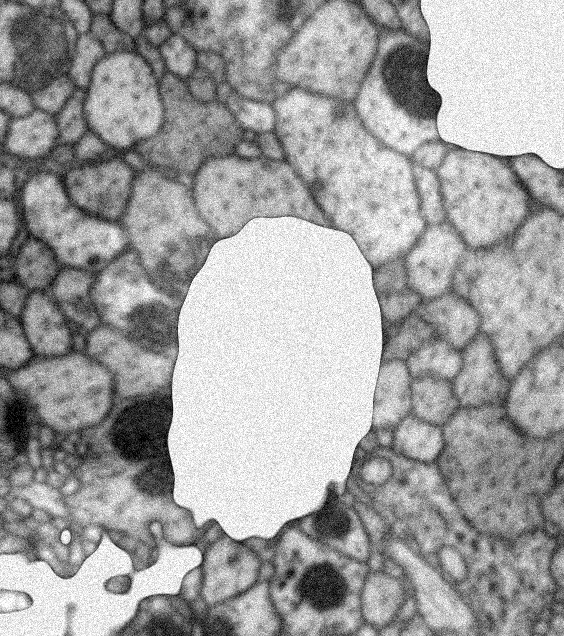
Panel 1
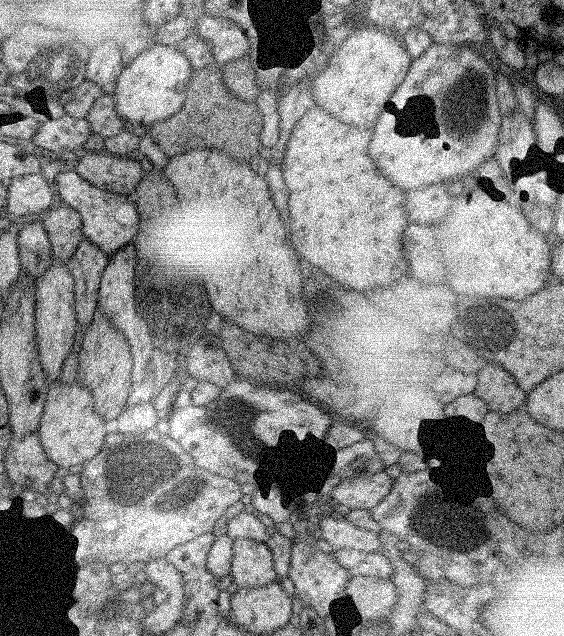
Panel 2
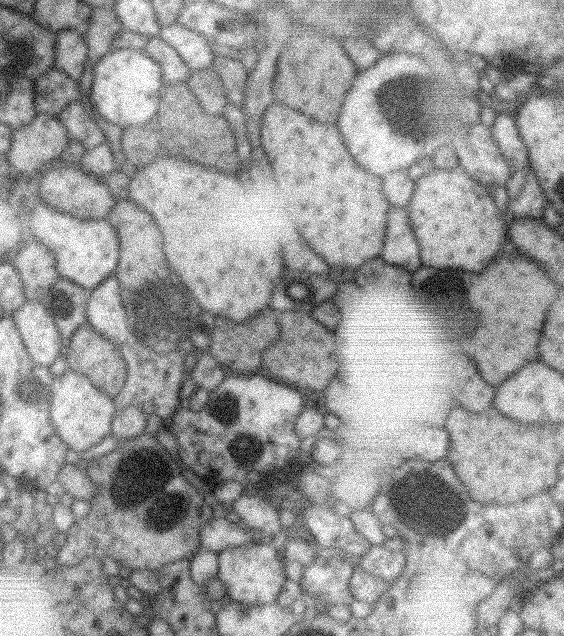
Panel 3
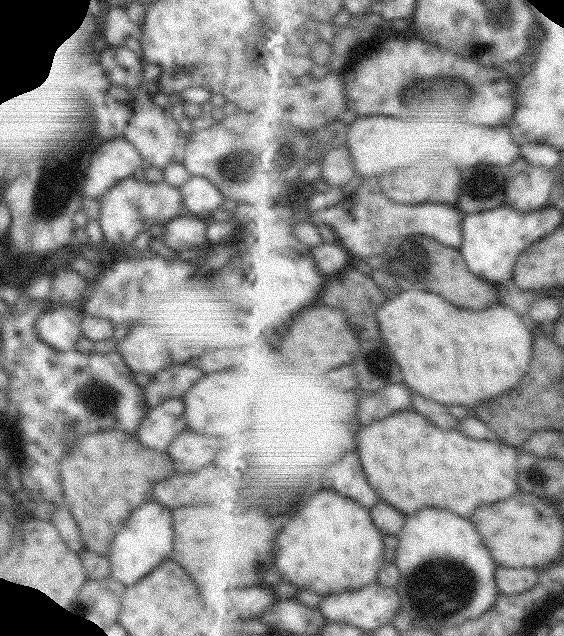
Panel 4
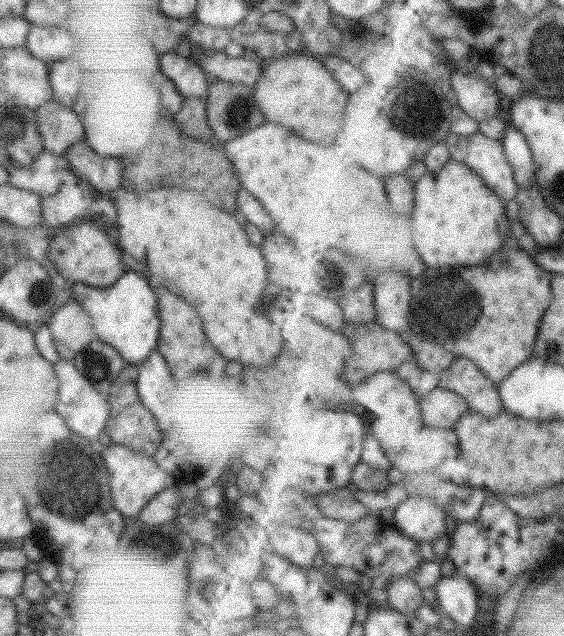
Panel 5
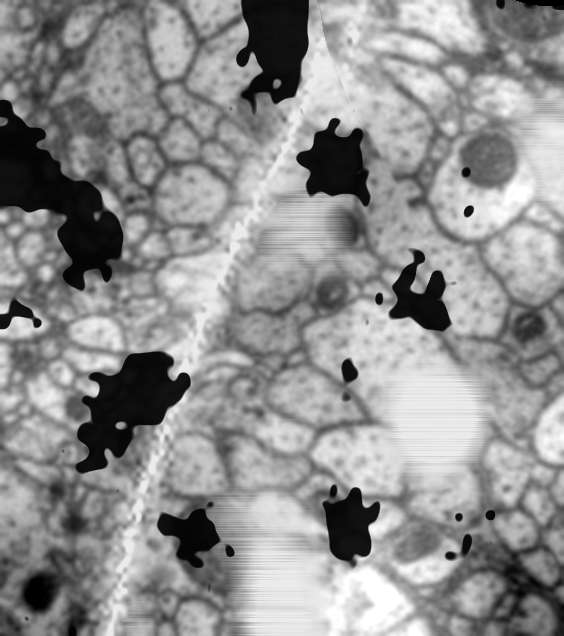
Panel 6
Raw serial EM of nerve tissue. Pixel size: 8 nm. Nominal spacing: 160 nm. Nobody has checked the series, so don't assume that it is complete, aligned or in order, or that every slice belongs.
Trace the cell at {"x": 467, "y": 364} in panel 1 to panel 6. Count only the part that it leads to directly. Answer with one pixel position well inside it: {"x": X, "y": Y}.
{"x": 201, "y": 114}

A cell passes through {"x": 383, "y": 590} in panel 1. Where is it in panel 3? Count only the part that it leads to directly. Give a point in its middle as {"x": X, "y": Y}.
{"x": 363, "y": 586}

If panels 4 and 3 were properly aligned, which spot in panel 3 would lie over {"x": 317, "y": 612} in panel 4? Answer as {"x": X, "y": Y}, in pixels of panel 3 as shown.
{"x": 516, "y": 193}

